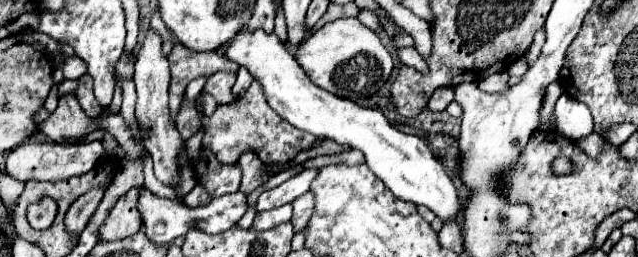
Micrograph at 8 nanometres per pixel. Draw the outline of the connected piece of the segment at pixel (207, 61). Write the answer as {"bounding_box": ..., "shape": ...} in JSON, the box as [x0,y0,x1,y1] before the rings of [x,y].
{"bounding_box":[167,43,239,121],"shape":[[[175,43],[167,57],[171,65],[171,81],[173,89],[169,89],[169,113],[171,121],[175,121],[179,113],[179,105],[185,93],[185,87],[189,81],[197,77],[209,77],[217,71],[237,71],[239,65],[231,65],[223,53],[217,51],[207,51],[207,53],[197,53],[187,49],[181,43]]]}

